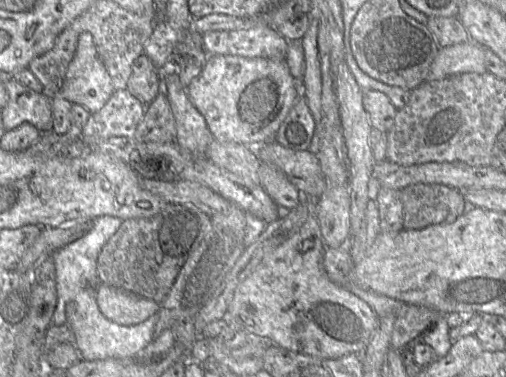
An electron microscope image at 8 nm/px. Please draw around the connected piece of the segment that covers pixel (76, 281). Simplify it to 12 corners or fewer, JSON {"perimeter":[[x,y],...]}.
{"perimeter":[[93,220],[81,238],[52,254],[57,305],[87,361],[138,357],[158,315],[132,326],[97,304],[97,258],[123,220]]}

